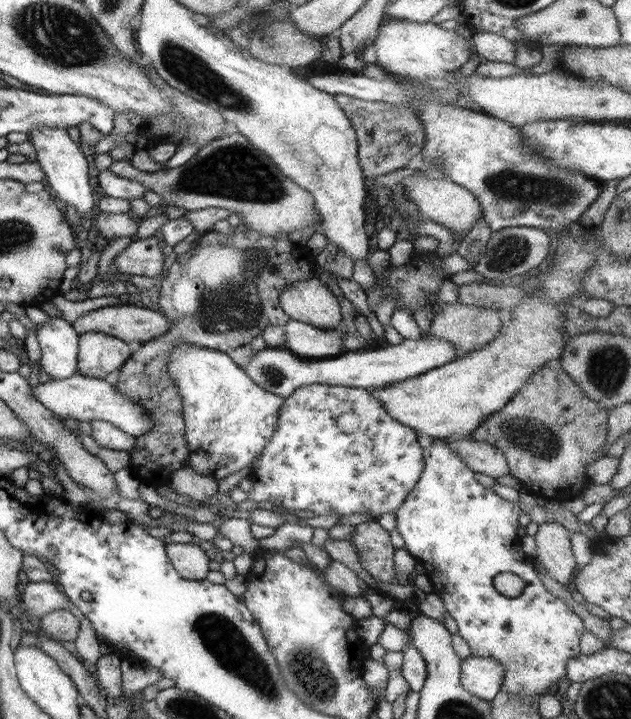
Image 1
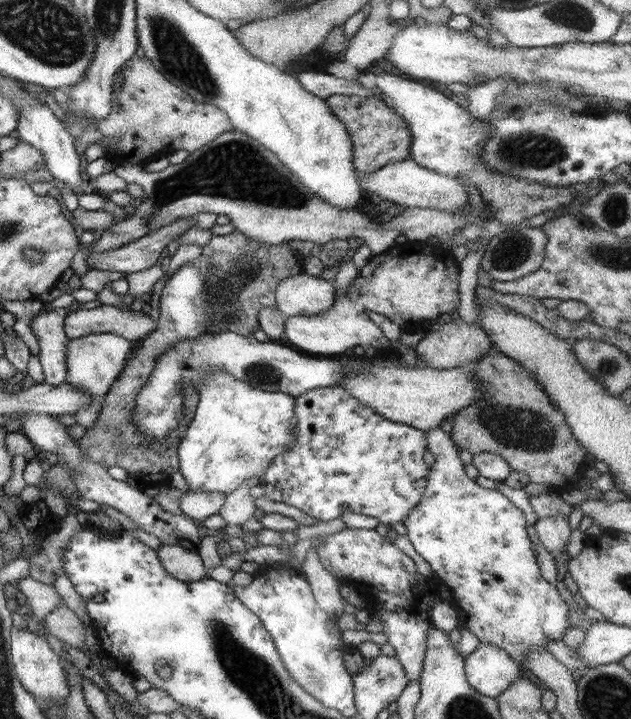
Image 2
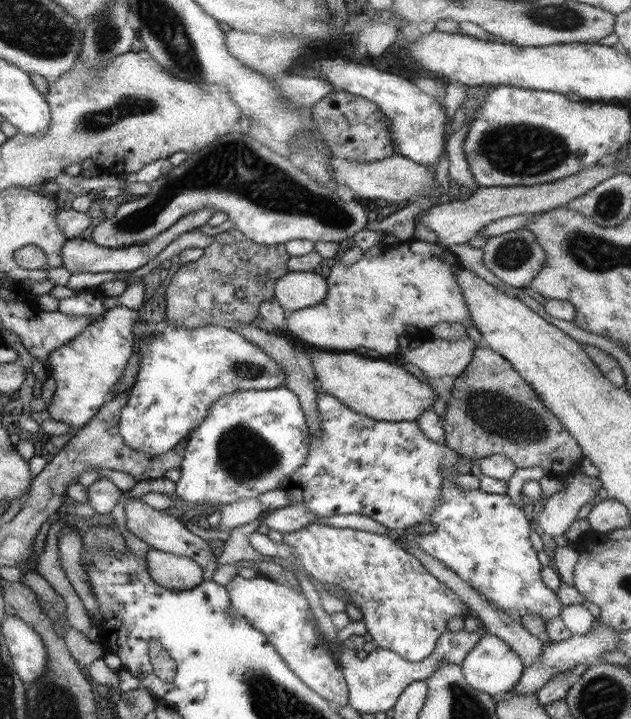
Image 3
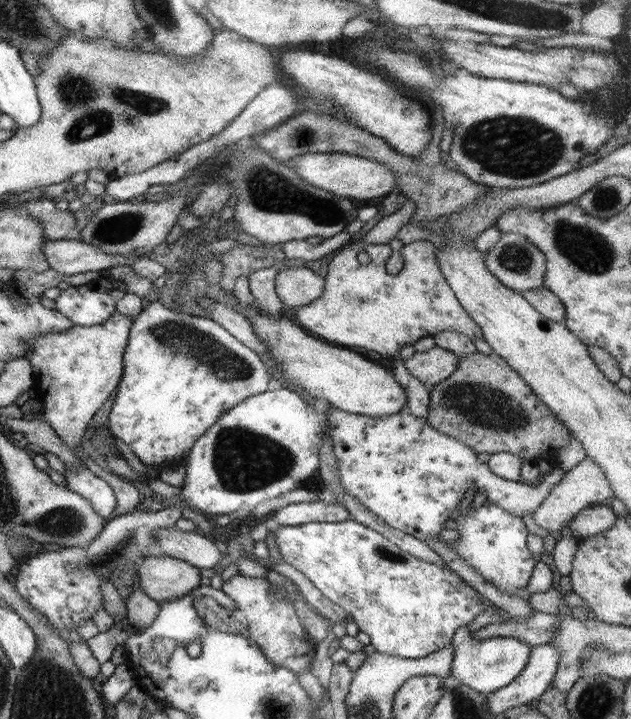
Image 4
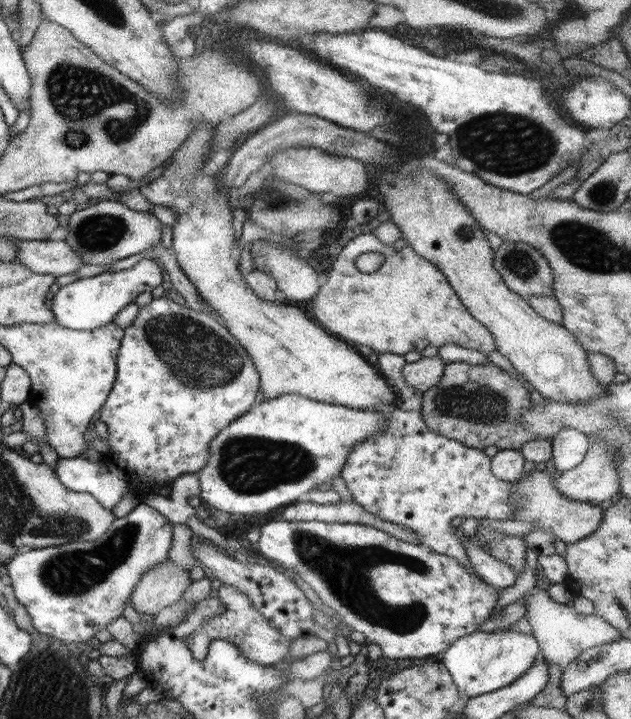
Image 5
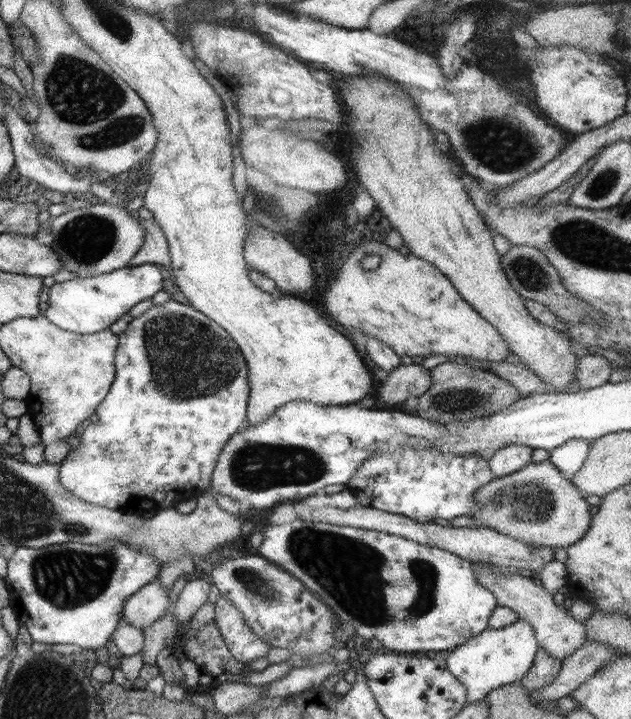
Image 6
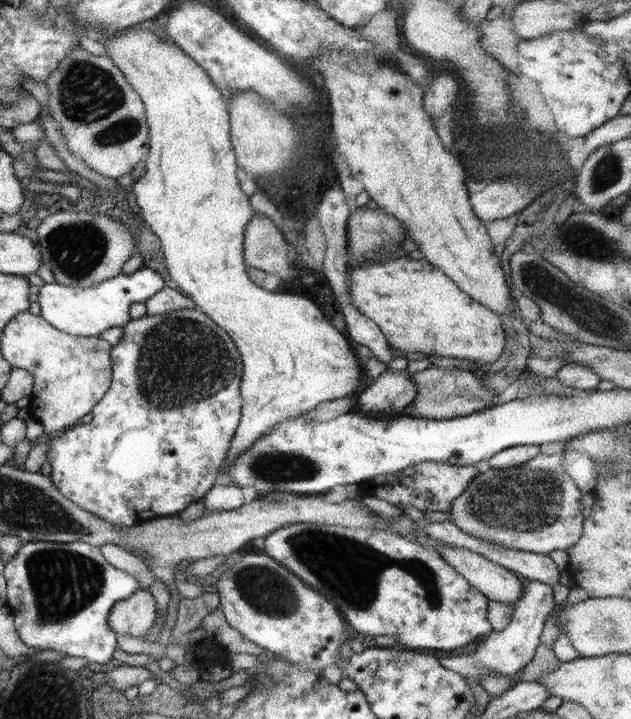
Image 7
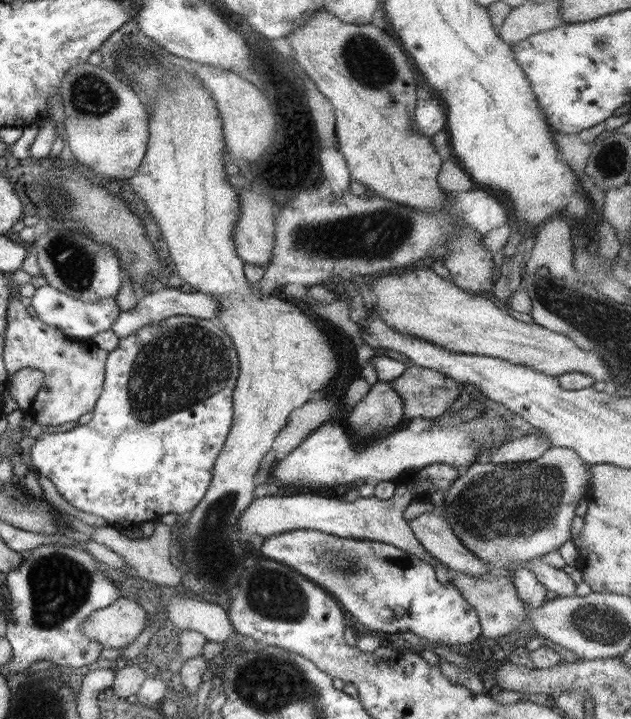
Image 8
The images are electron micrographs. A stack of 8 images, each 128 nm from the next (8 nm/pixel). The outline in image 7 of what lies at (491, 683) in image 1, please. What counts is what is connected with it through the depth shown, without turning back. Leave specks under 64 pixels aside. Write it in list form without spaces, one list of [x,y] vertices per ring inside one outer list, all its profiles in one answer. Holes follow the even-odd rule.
[[[523,580],[521,588],[521,599],[513,606],[512,618],[503,630],[493,631],[484,635],[478,640],[478,644],[472,653],[441,657],[437,661],[447,670],[467,676],[475,682],[479,681],[479,676],[497,672],[501,676],[514,678],[522,668],[531,660],[533,652],[539,642],[539,635],[543,632],[543,624],[553,609],[552,585],[539,581]]]

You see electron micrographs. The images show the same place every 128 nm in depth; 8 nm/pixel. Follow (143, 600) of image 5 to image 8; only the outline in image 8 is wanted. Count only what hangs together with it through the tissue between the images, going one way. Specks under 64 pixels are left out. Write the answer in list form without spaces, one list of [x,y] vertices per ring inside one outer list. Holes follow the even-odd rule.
[[[119,598],[110,606],[93,612],[81,622],[81,631],[85,637],[97,641],[101,648],[121,648],[129,645],[145,628],[146,616],[148,616],[134,600]]]

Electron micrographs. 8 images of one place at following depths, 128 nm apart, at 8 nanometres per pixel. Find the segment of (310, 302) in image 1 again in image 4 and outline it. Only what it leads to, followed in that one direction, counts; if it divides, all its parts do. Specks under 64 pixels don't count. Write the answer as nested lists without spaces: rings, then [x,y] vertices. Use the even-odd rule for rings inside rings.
[[[283,266],[274,279],[277,298],[287,311],[305,306],[321,296],[324,278],[305,266]]]

